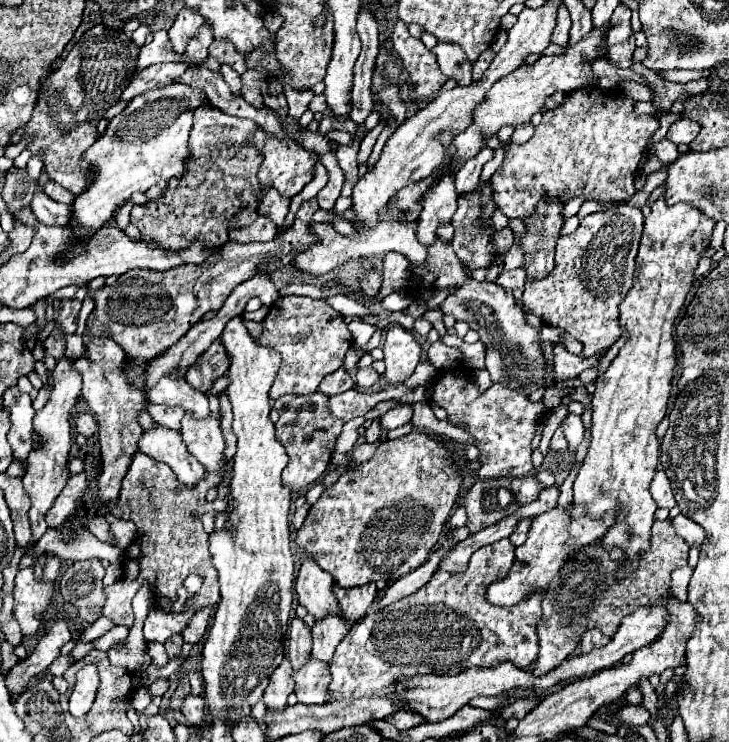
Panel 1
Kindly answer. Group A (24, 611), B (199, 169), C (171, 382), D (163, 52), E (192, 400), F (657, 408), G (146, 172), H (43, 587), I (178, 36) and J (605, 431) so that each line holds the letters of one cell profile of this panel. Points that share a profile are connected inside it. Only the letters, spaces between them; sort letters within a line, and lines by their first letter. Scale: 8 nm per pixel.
A H
B
C E
D
F J
G
I

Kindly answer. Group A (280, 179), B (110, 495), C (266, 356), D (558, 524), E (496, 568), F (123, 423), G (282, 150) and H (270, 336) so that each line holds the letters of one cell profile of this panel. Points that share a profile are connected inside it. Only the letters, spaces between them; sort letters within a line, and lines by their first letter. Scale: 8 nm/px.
A G
B F
C
D
E
H

